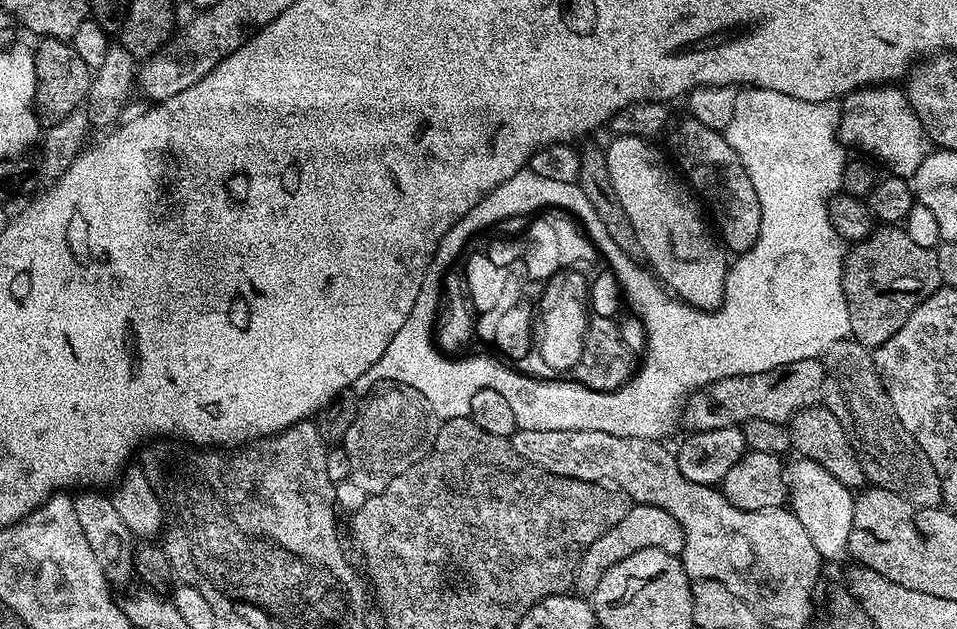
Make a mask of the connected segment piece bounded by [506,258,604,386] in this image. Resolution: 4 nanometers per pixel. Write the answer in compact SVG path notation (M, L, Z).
M582 258L570 272L556 276L546 292L544 298L544 314L538 312L536 316L536 342L506 370L518 378L546 384L546 386L576 386L576 370L582 368L582 340L580 332L584 326L584 288L598 280L604 272L600 272L600 258Z

